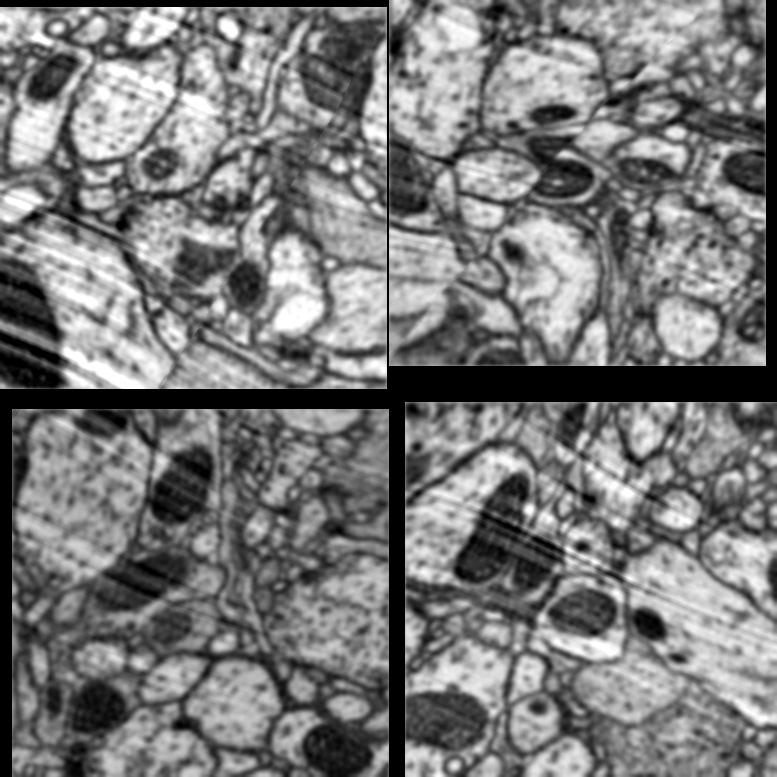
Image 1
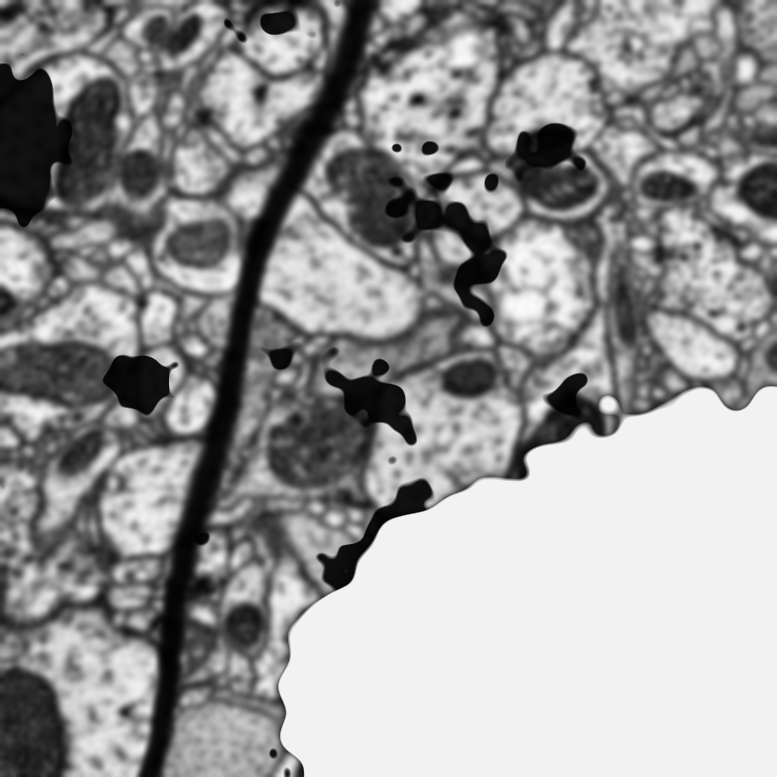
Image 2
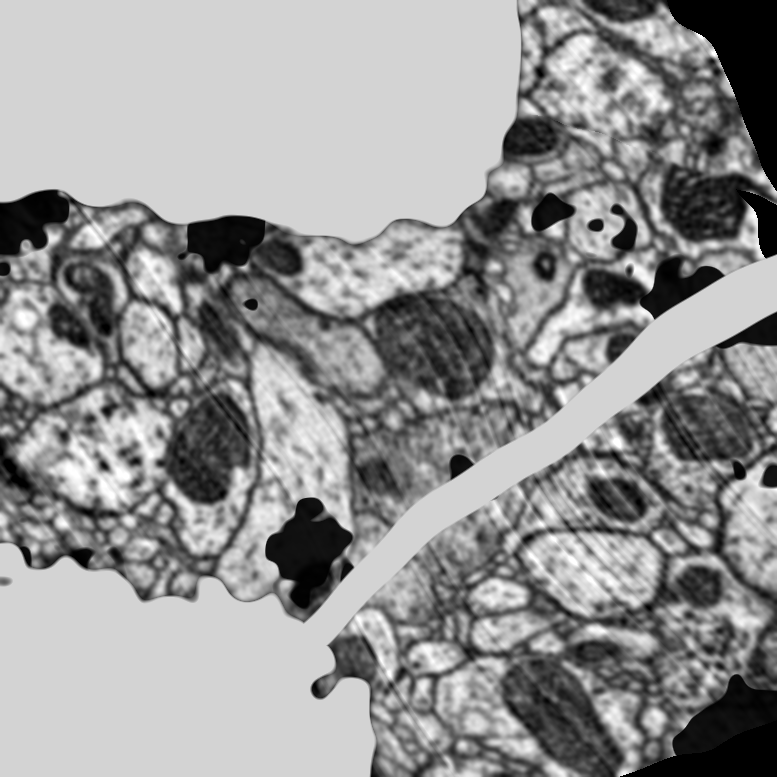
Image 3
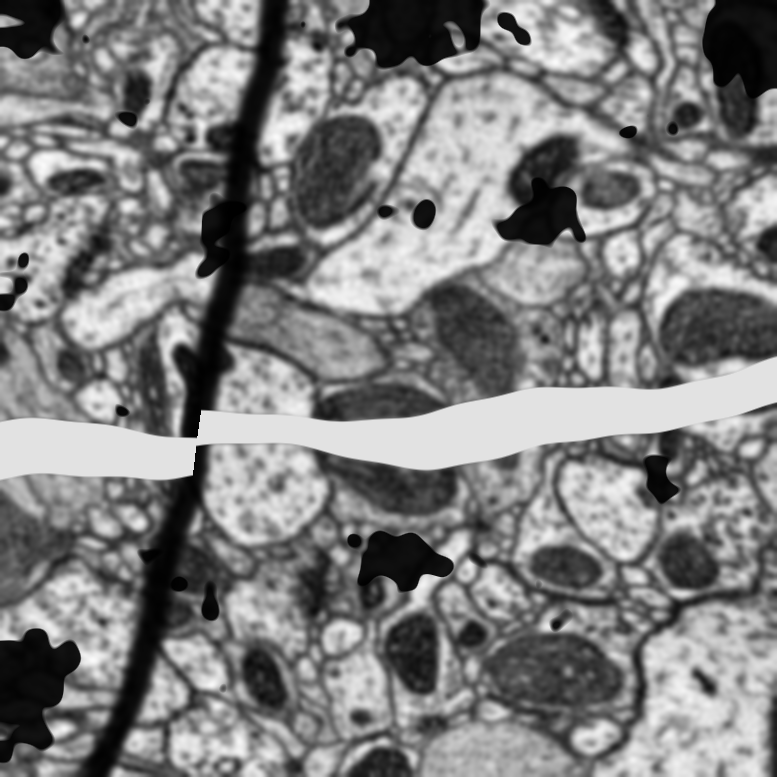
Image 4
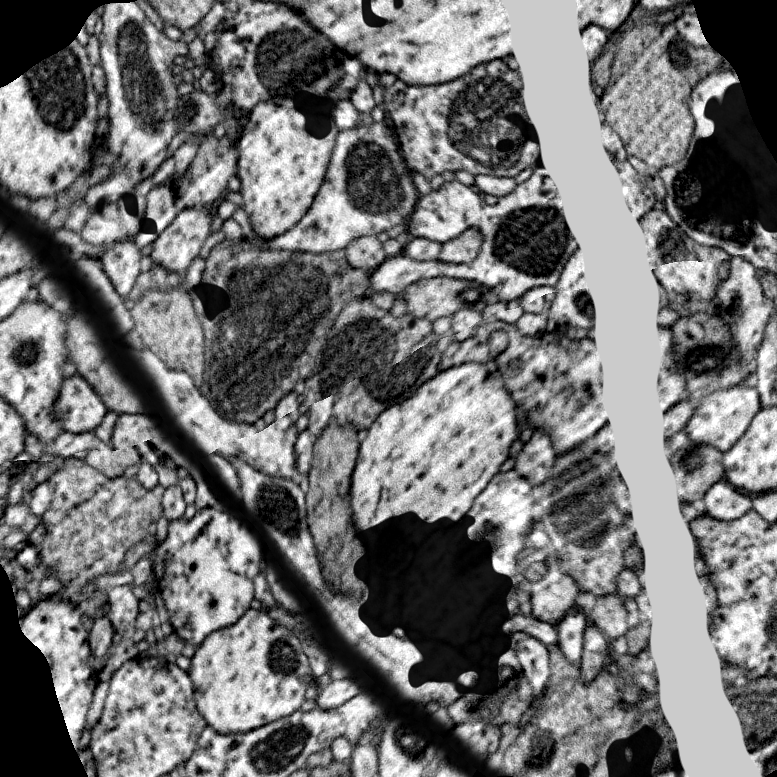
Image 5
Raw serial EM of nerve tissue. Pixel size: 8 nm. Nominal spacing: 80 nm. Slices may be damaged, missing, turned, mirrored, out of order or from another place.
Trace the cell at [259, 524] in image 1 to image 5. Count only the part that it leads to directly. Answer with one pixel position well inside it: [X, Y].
[570, 631]

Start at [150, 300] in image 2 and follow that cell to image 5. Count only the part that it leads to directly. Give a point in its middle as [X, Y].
[124, 263]

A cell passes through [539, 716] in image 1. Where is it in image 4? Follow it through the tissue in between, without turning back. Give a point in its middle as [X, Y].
[625, 335]

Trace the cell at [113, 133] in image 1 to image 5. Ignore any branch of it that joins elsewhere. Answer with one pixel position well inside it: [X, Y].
[280, 156]

